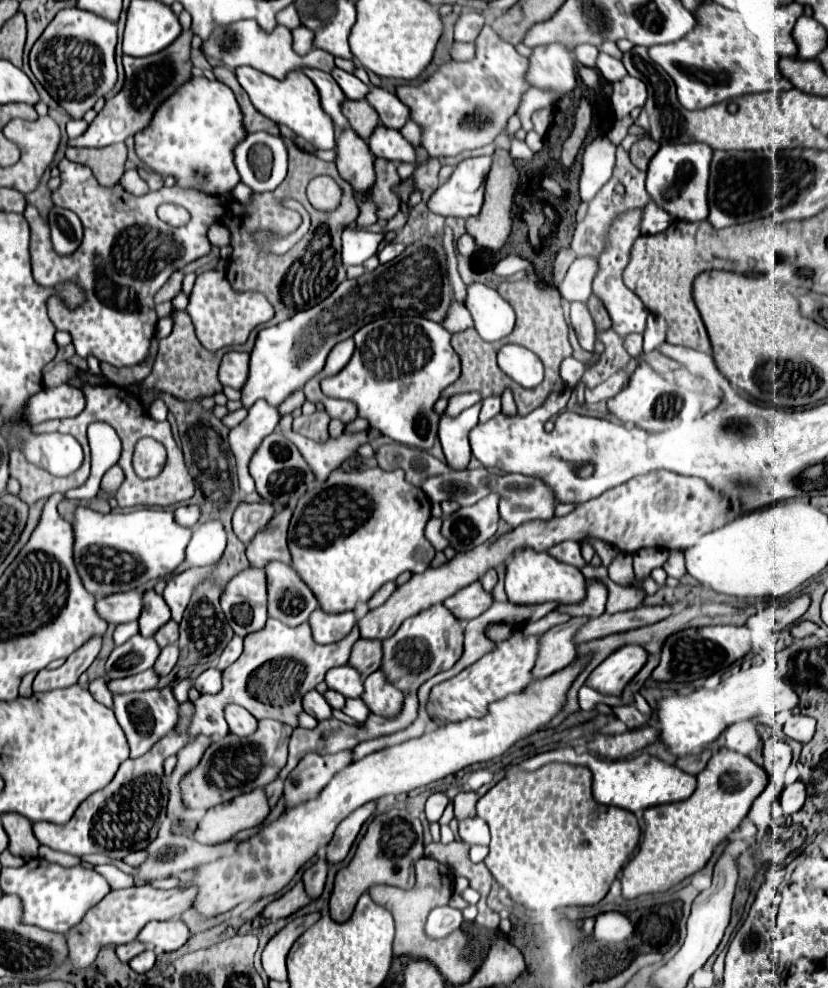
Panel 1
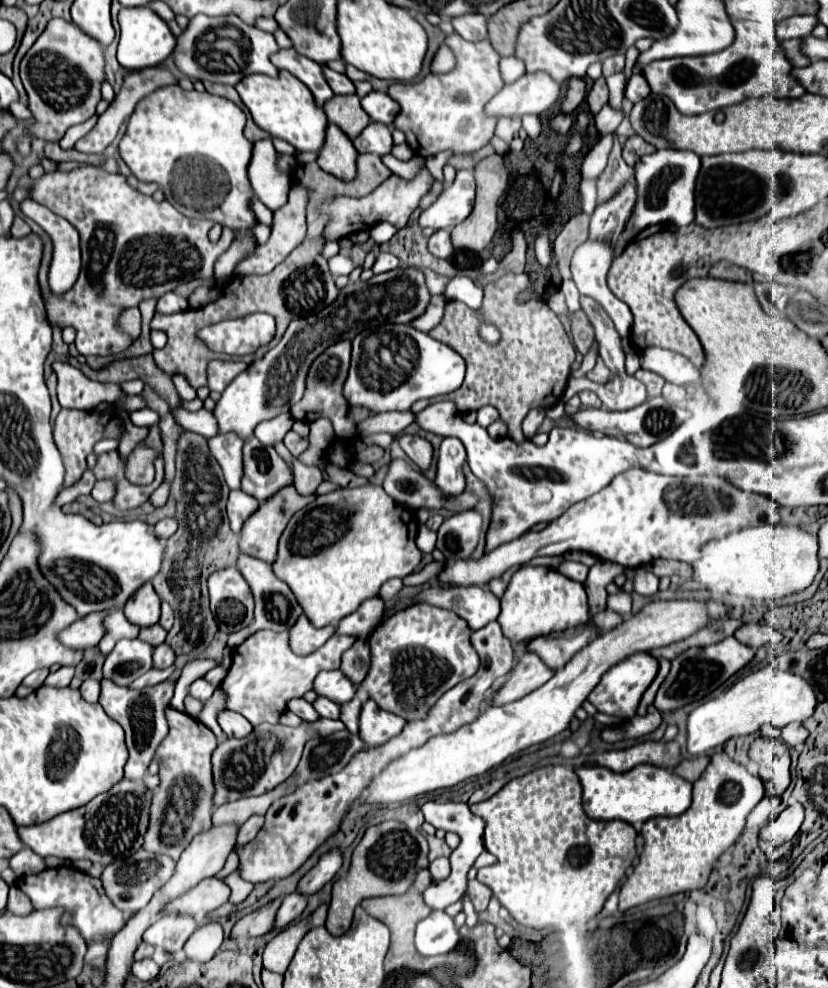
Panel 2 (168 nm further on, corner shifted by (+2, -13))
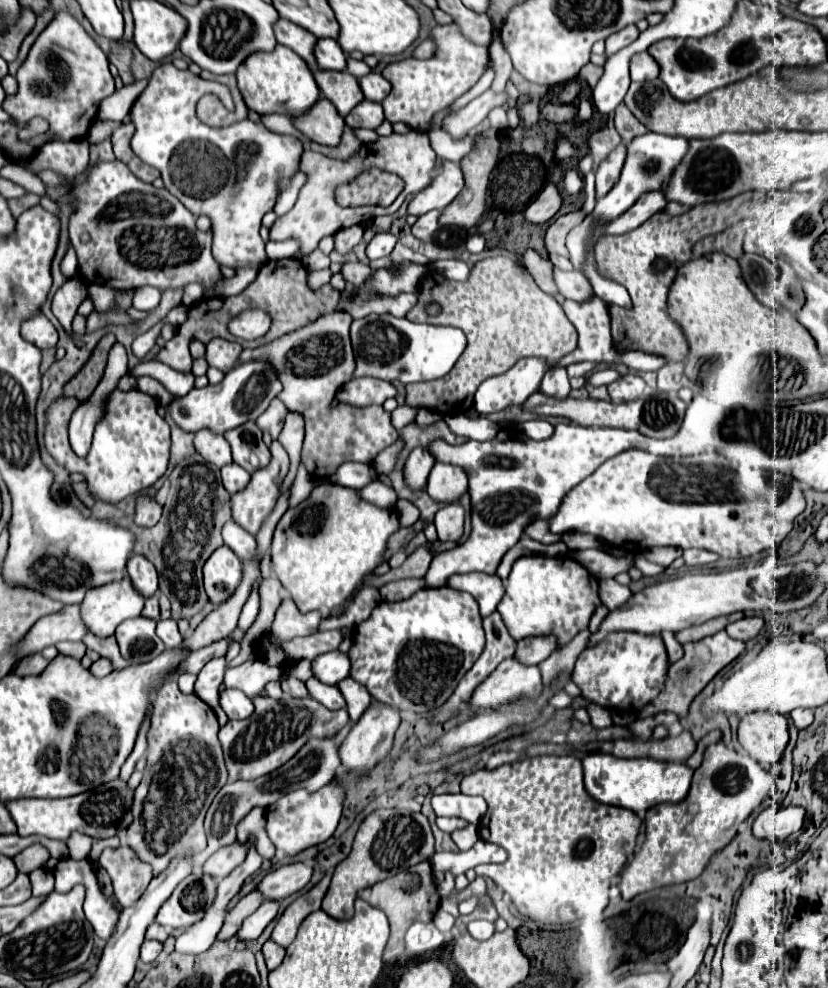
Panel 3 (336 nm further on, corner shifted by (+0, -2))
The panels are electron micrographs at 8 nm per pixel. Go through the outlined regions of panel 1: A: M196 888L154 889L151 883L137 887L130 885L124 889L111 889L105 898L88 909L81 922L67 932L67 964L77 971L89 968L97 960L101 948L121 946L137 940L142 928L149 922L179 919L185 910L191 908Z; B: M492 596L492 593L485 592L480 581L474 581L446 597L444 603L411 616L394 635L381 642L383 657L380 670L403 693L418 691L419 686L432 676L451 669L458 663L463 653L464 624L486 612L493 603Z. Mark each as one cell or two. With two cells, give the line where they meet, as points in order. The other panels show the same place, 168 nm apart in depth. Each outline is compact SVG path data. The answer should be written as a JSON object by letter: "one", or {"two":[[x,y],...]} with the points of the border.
{"A":"one","B":{"two":[[443,603],[453,614],[463,624]]}}

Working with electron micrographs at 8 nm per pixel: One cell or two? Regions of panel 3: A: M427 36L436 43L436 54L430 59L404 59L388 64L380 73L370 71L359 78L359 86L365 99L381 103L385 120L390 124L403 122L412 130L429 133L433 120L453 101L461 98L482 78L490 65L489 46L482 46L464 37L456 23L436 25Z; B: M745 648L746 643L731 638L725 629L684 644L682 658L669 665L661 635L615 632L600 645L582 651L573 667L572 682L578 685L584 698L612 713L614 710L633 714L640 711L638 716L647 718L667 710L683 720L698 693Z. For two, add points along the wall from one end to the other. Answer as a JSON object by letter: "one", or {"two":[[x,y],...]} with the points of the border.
{"A":{"two":[[380,75],[390,84],[390,90],[381,103]]},"B":{"two":[[669,665],[659,694],[651,702],[638,710]]}}

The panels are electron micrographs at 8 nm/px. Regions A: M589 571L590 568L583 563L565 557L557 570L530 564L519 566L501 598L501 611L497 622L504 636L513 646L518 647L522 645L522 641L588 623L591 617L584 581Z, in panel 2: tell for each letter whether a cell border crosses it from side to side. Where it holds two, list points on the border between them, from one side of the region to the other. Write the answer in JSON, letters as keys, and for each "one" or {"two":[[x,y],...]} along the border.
{"A":{"two":[[557,570],[570,578],[583,584]]}}

